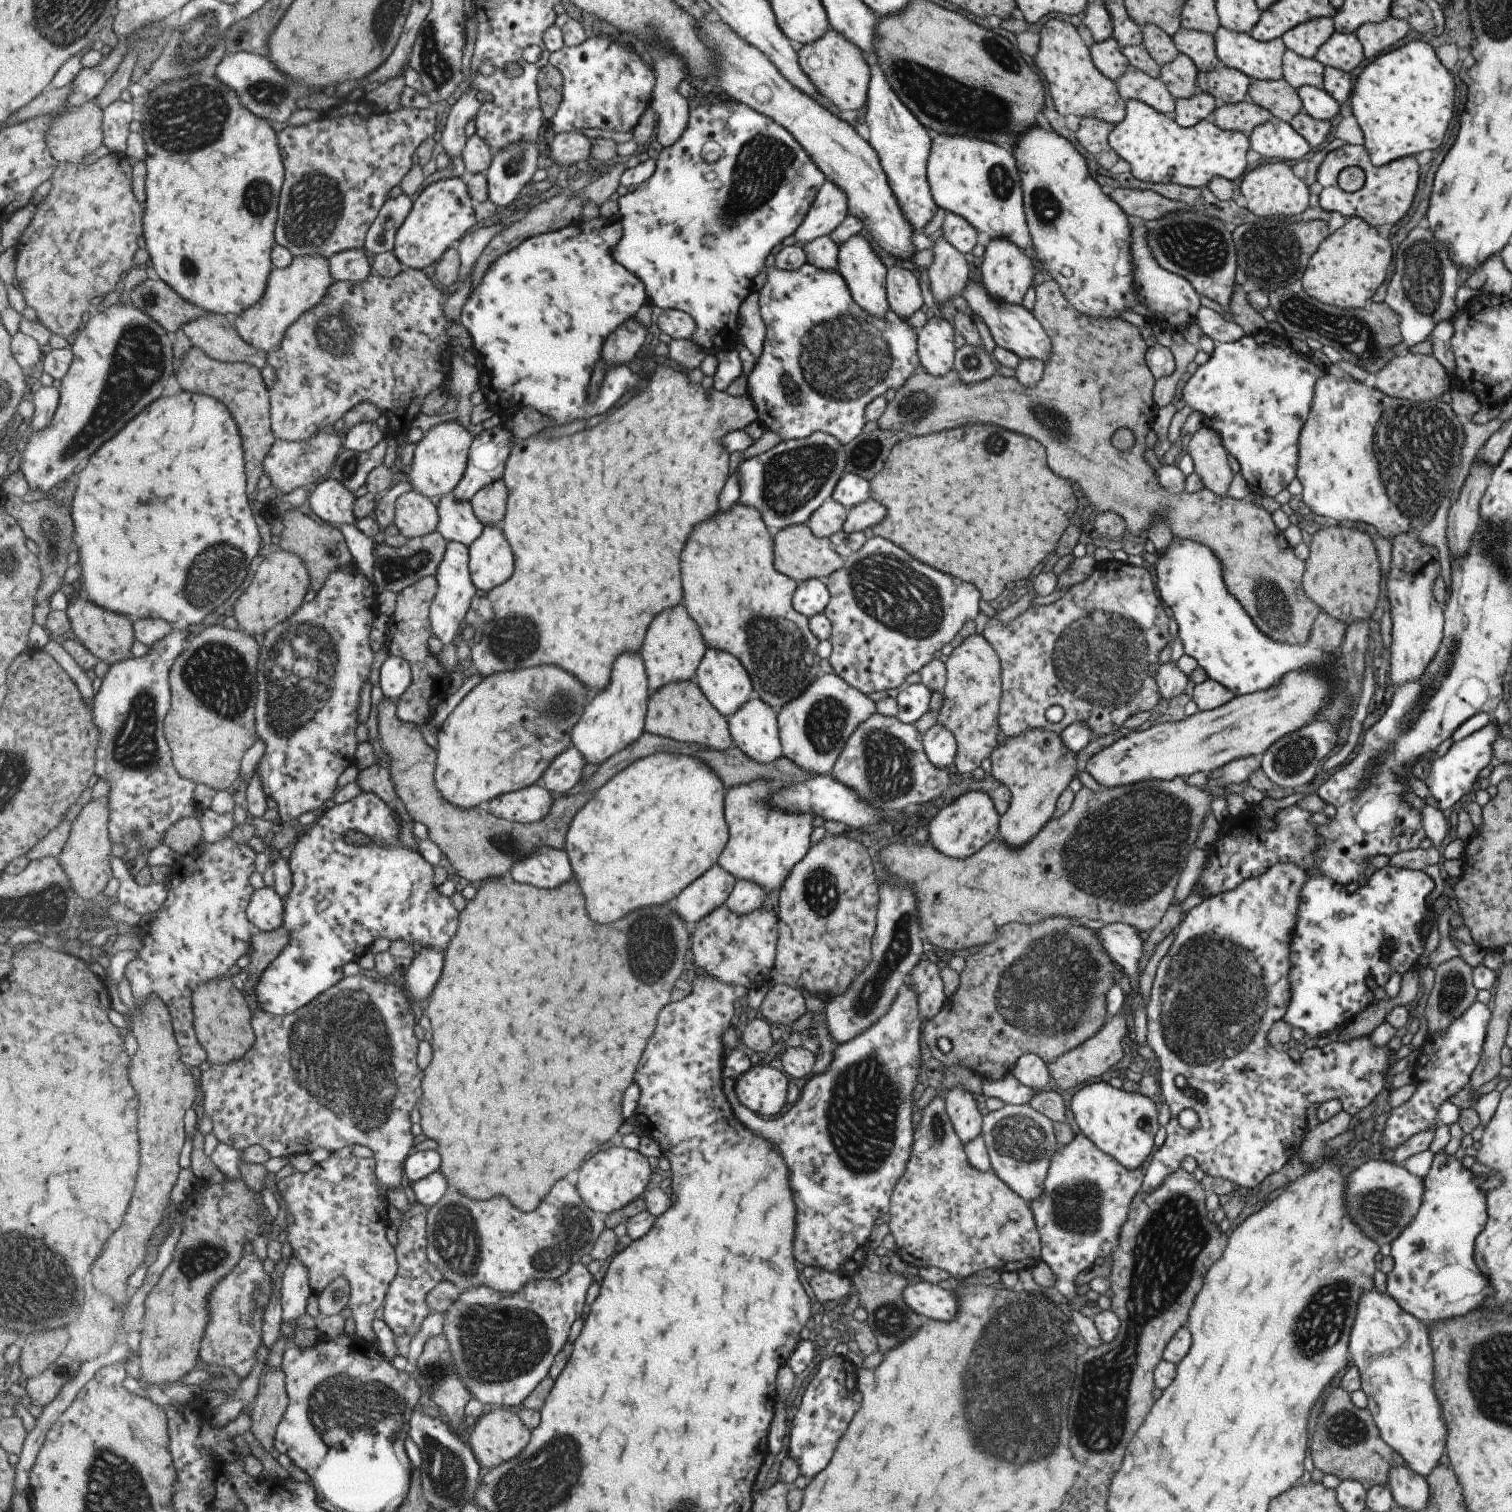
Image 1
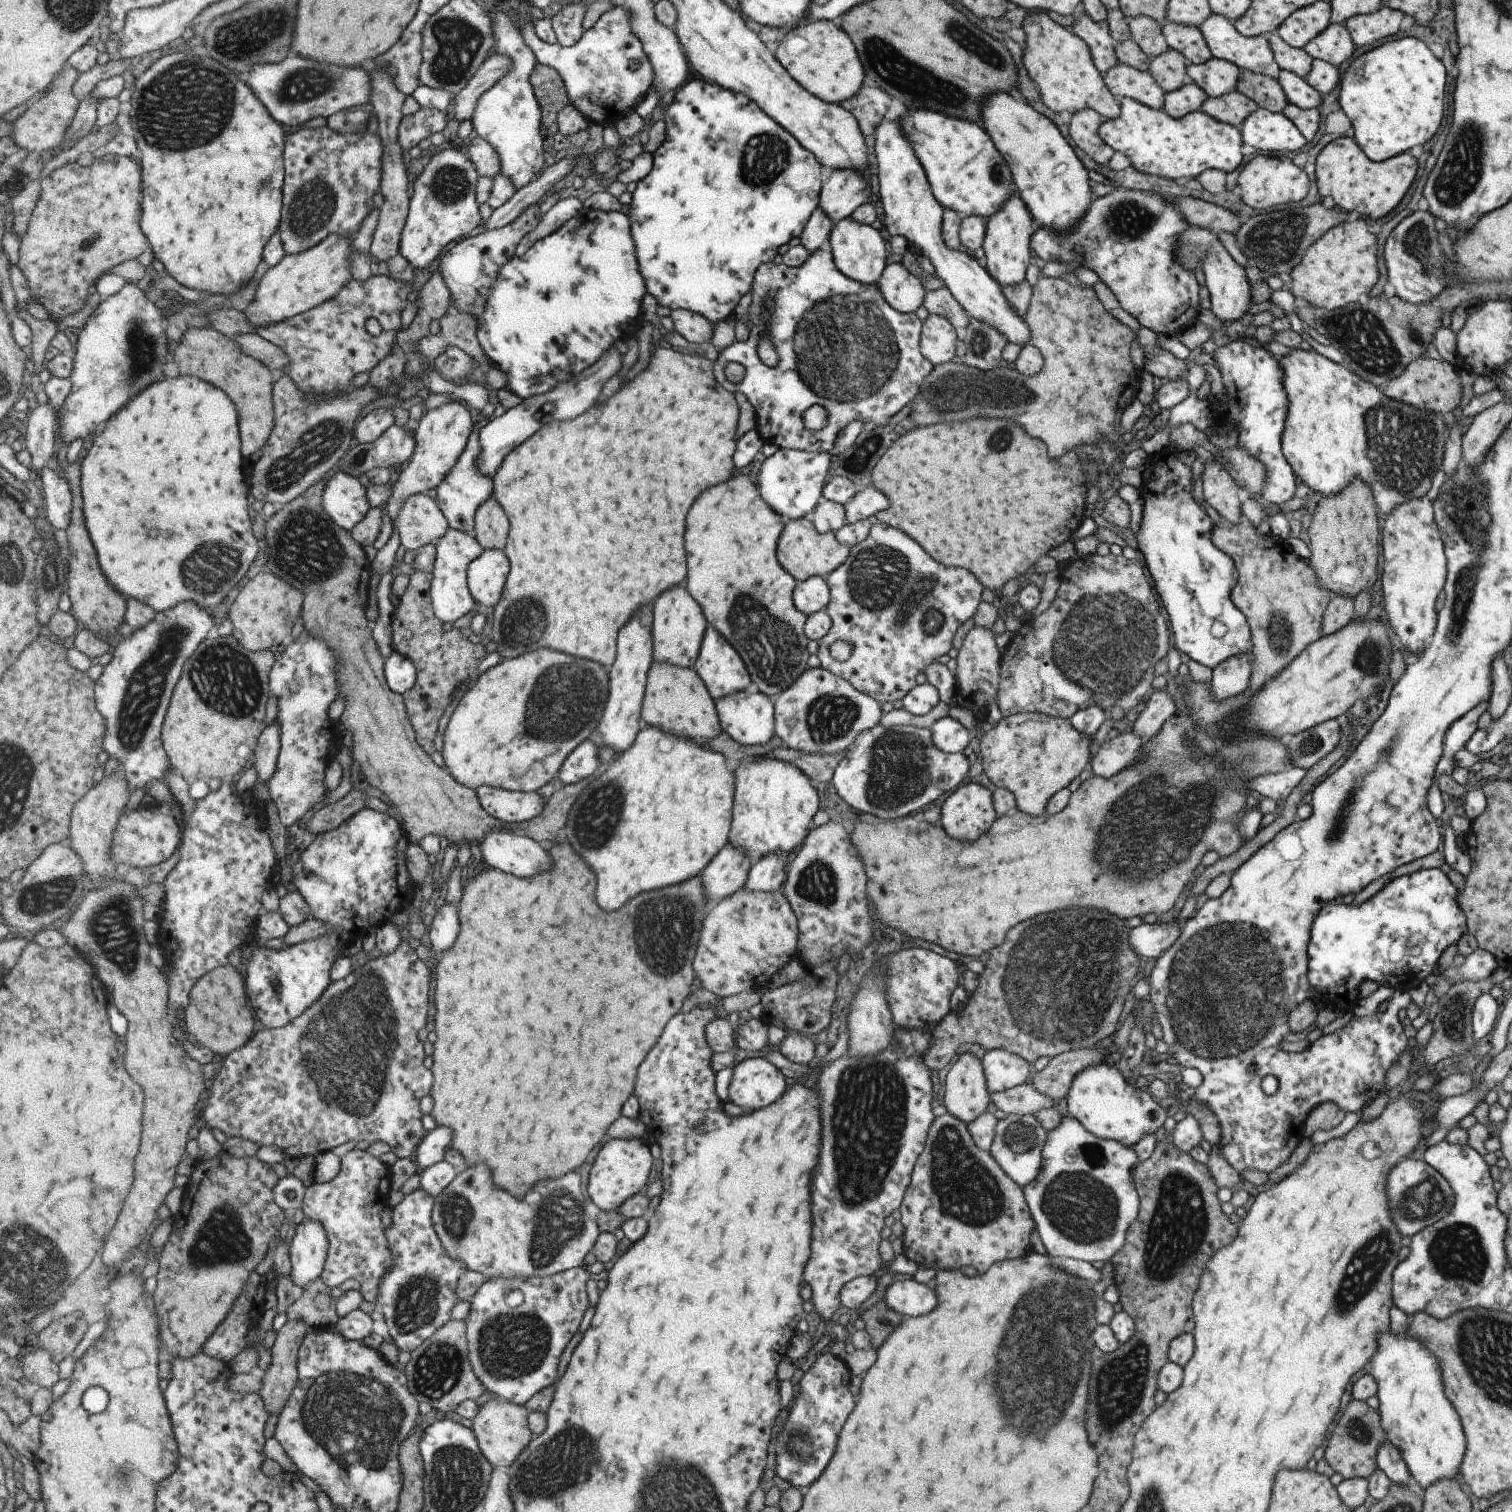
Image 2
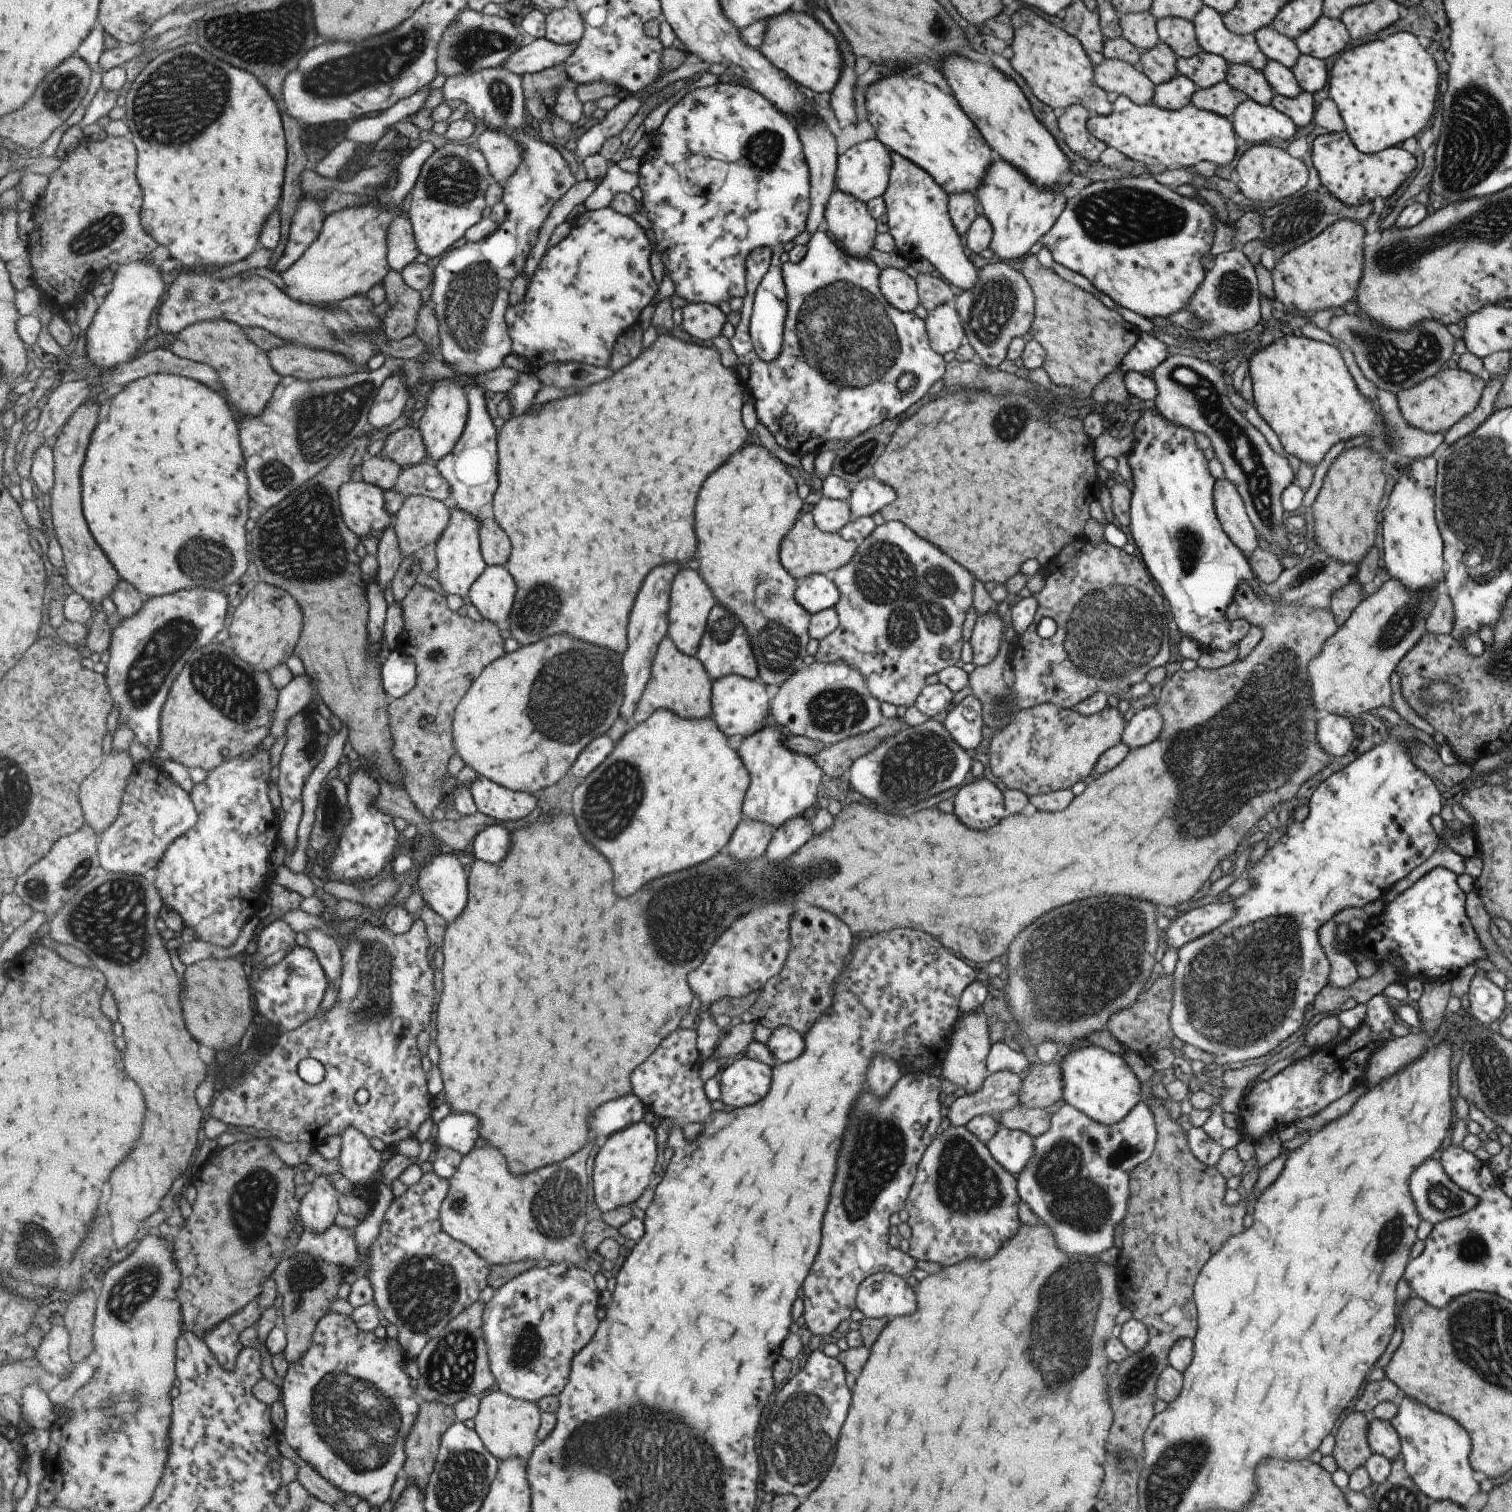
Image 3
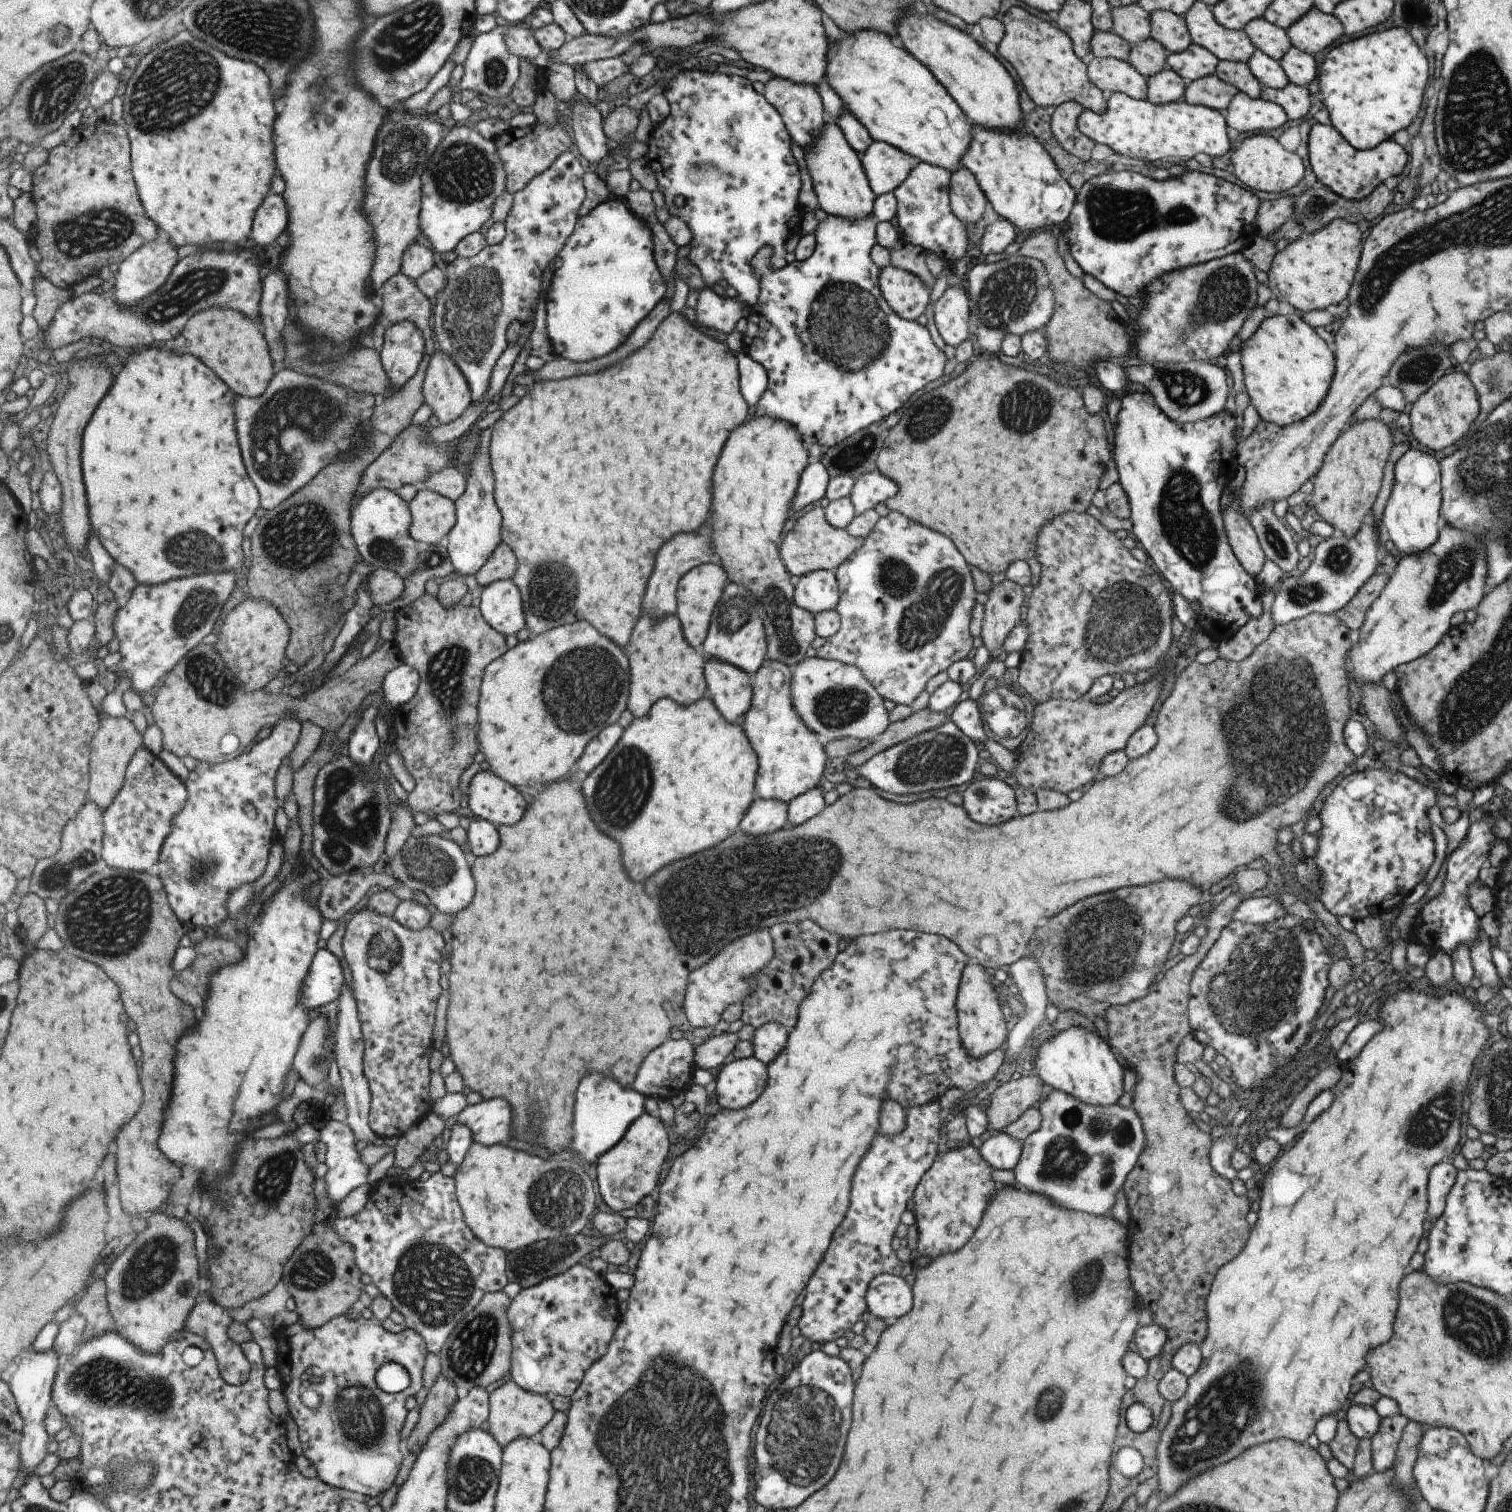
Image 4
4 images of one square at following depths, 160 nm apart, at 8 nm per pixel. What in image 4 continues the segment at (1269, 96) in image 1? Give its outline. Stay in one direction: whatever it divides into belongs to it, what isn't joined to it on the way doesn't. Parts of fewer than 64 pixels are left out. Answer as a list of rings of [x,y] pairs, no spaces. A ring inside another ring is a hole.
[[[1221,60],[1215,66],[1214,76],[1251,99],[1260,97],[1261,85],[1245,63]]]

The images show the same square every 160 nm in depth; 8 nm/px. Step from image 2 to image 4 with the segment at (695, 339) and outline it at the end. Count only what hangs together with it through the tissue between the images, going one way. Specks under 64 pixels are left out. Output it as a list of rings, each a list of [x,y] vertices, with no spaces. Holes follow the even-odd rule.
[[[701,289],[694,308],[695,322],[704,328],[730,334],[741,315],[737,298],[717,296],[711,289]]]

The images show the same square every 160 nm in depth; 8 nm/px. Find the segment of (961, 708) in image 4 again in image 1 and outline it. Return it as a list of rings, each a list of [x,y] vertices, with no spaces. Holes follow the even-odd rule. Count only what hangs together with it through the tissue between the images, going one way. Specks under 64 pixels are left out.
[[[933,724],[924,734],[922,734],[922,748],[925,758],[935,766],[935,768],[952,769],[955,757],[956,746],[951,732],[947,728]]]

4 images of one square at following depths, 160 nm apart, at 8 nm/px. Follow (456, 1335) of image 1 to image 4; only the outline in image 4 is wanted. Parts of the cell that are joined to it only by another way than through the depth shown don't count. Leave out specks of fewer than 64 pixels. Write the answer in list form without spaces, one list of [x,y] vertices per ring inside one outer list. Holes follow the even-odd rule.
[[[586,1262],[535,1286],[523,1287],[507,1310],[513,1330],[512,1379],[533,1394],[572,1397],[585,1372],[603,1358],[617,1328],[615,1292]]]

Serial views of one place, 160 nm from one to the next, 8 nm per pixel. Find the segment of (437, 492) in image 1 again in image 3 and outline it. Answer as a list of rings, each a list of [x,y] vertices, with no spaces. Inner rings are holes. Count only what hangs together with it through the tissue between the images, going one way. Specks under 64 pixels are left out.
[[[441,379],[435,381],[425,399],[425,412],[419,422],[424,436],[427,456],[435,464],[439,464],[444,456],[455,450],[456,444],[466,431],[468,416],[470,415],[470,397],[466,388],[455,379]],[[392,525],[383,535],[378,548],[378,582],[382,591],[392,588],[392,582],[399,572],[404,554],[400,548],[399,539]]]

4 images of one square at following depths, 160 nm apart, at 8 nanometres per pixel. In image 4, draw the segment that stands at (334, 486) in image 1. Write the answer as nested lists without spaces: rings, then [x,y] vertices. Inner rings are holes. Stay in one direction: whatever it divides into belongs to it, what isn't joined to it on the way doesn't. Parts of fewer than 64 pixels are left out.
[[[375,488],[365,494],[357,494],[351,508],[351,530],[355,538],[358,552],[366,563],[379,568],[389,568],[399,572],[403,579],[415,574],[419,566],[419,554],[424,549],[411,534],[411,508],[409,502],[403,500],[397,492],[390,489]]]

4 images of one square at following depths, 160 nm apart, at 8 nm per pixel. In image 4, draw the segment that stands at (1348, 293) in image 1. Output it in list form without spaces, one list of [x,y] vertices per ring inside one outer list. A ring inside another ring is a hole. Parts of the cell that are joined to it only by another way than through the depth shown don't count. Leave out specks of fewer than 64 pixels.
[[[1343,218],[1334,219],[1311,234],[1302,234],[1283,250],[1276,252],[1271,260],[1267,283],[1272,297],[1278,302],[1287,302],[1301,313],[1338,305],[1347,298],[1361,246],[1359,228]]]

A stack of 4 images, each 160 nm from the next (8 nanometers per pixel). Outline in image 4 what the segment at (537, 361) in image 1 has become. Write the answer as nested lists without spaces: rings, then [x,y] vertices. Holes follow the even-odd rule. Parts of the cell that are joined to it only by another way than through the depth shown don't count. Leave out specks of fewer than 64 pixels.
[[[618,196],[606,199],[589,215],[582,216],[578,228],[575,228],[555,262],[547,292],[547,333],[543,338],[559,358],[589,362],[613,352],[625,342],[629,332],[650,315],[665,292],[663,276],[659,274],[651,252],[651,232],[647,224],[627,208],[623,199]]]

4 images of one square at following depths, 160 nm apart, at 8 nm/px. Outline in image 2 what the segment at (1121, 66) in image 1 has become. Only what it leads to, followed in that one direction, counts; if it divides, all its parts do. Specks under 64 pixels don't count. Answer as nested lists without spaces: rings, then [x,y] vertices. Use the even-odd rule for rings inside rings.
[[[1084,13],[1073,22],[1071,30],[1087,46],[1091,62],[1099,73],[1105,74],[1118,63],[1114,52],[1114,41],[1109,35],[1105,21],[1093,22]]]

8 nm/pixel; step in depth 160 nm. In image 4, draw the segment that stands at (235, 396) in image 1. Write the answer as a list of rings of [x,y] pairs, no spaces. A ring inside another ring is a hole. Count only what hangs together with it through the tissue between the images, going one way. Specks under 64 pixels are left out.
[[[208,308],[194,315],[171,348],[179,354],[193,354],[203,360],[239,396],[263,396],[277,372],[261,322],[231,308]]]

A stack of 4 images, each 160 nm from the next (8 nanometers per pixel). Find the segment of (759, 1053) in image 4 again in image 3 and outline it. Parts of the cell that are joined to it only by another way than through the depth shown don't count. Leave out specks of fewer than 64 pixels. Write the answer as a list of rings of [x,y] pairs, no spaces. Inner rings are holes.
[[[781,1025],[771,1029],[764,1043],[775,1063],[789,1062],[791,1058],[801,1054],[802,1036],[790,1026]]]

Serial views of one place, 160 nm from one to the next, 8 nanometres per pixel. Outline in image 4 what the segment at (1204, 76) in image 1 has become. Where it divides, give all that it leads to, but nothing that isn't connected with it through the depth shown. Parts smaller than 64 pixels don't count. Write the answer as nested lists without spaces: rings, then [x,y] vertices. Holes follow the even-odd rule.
[[[1191,43],[1183,52],[1169,53],[1165,58],[1167,68],[1173,70],[1185,83],[1201,80],[1214,74],[1219,60],[1205,48]]]

